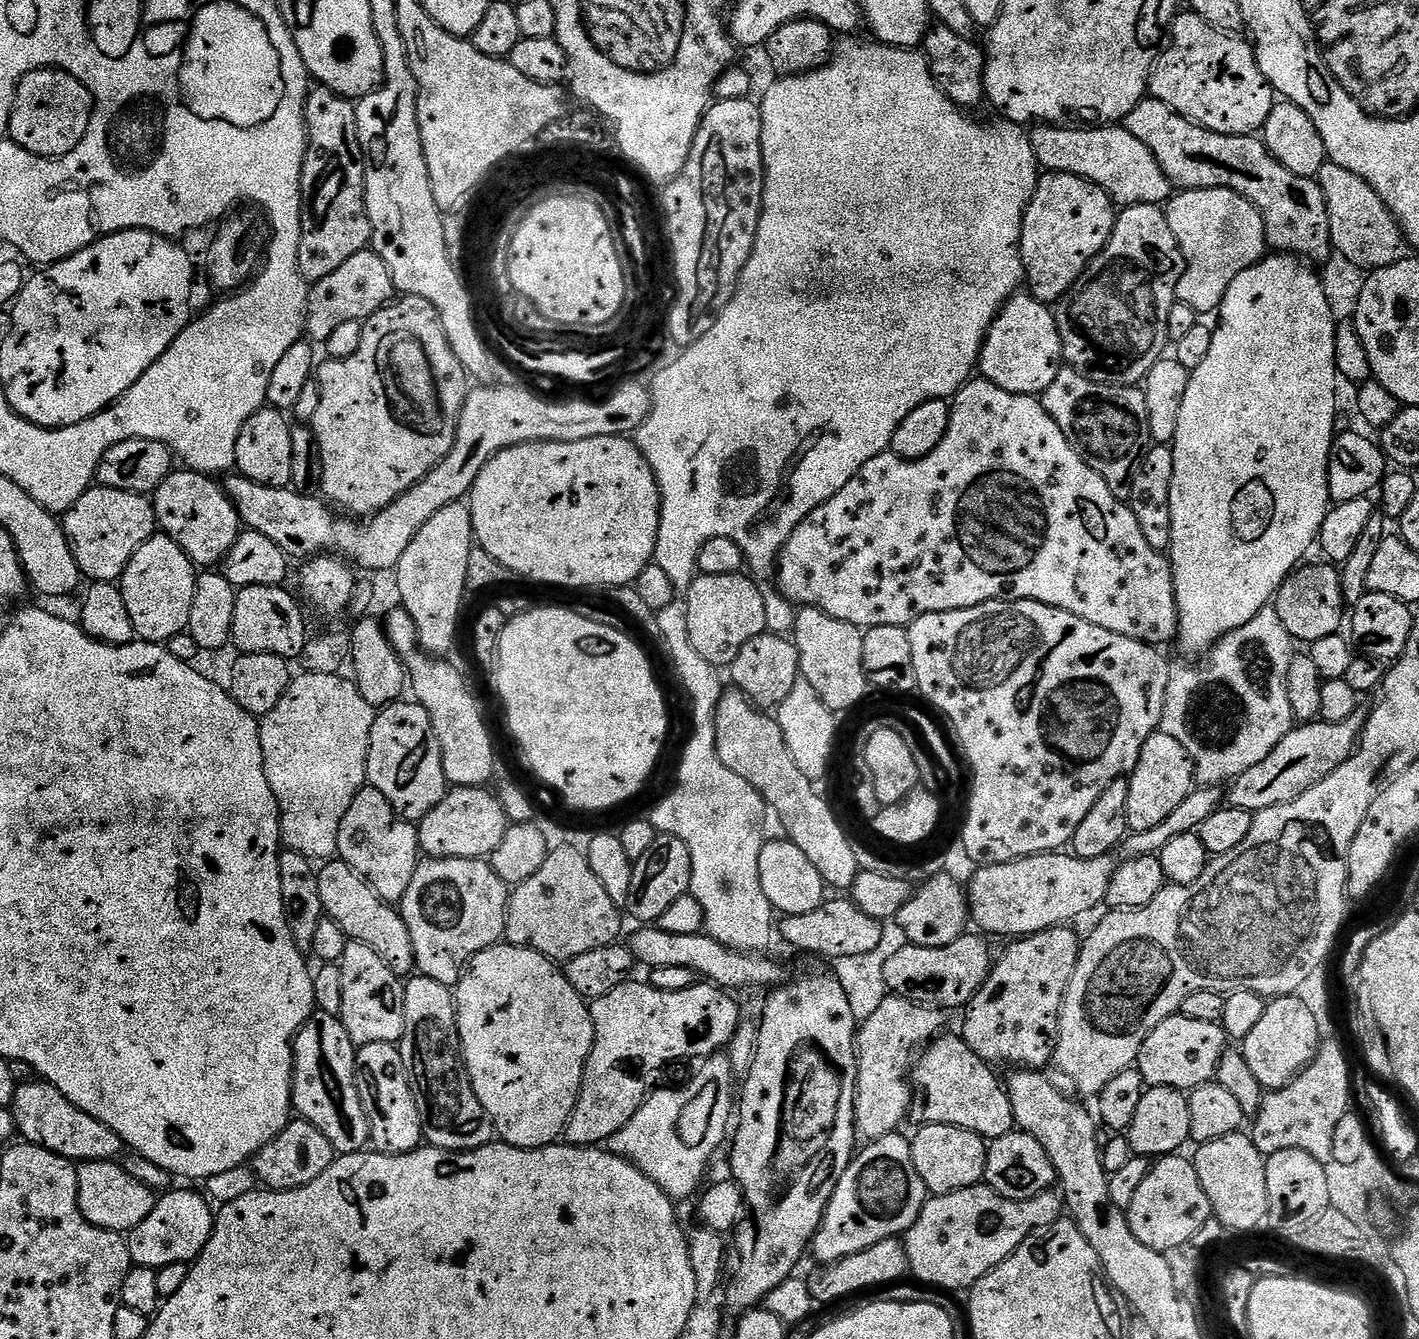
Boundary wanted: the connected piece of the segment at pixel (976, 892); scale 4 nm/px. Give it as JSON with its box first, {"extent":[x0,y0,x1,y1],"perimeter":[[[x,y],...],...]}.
{"extent":[966,852,1118,938],"perimeter":[[[1043,852],[1040,856],[1027,856],[1021,860],[1015,860],[1014,862],[1006,862],[1005,864],[985,864],[983,866],[977,867],[975,869],[976,873],[972,876],[972,881],[967,881],[966,891],[968,894],[968,911],[970,913],[971,919],[974,924],[977,924],[979,931],[984,934],[989,934],[988,932],[993,932],[996,936],[1008,936],[1007,938],[1019,938],[1021,936],[1033,936],[1036,932],[1041,932],[1047,928],[1059,928],[1061,926],[1071,925],[1072,920],[1076,920],[1079,916],[1084,916],[1087,912],[1092,912],[1095,910],[1099,904],[1103,905],[1108,898],[1108,887],[1110,882],[1114,878],[1116,873],[1116,866],[1118,863],[1117,857],[1115,855],[1109,854],[1103,856],[1102,858],[1090,858],[1089,860],[1083,860],[1078,858],[1074,854],[1067,854],[1064,856],[1060,852]]]}

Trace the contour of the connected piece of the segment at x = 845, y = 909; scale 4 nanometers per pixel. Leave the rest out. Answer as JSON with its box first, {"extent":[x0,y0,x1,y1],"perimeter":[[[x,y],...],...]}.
{"extent":[778,898,884,962],"perimeter":[[[850,898],[844,900],[825,899],[818,910],[810,910],[810,914],[794,914],[784,916],[778,924],[778,936],[792,948],[800,952],[809,952],[812,956],[825,956],[829,962],[842,958],[854,958],[854,954],[870,954],[878,950],[878,942],[882,942],[884,924],[870,918],[870,914],[862,914],[858,906]]]}

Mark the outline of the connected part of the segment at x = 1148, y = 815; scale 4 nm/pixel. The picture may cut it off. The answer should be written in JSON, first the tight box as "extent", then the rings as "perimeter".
{"extent":[1128,730,1194,832],"perimeter":[[[1158,730],[1150,738],[1146,738],[1146,746],[1142,746],[1142,754],[1138,758],[1136,768],[1130,773],[1128,789],[1128,826],[1132,832],[1154,830],[1158,822],[1163,822],[1176,809],[1194,787],[1194,769],[1192,759],[1186,754],[1182,742],[1178,738],[1170,738],[1163,730]]]}

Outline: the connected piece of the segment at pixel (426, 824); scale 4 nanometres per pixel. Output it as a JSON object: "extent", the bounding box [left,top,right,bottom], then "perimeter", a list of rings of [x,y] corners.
{"extent":[418,787,509,860],"perimeter":[[[453,787],[430,810],[430,814],[418,821],[420,851],[425,857],[441,860],[442,858],[466,858],[483,860],[491,857],[494,850],[506,838],[509,818],[502,806],[499,796],[487,787],[458,788]]]}

